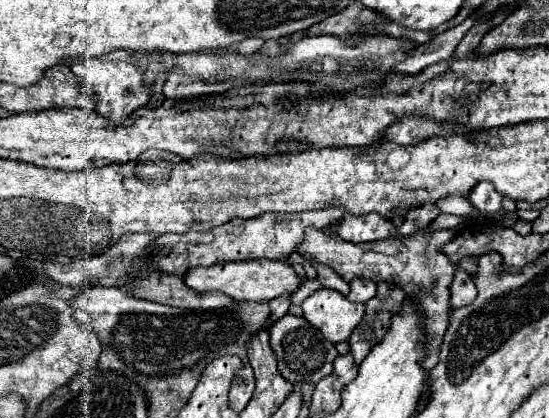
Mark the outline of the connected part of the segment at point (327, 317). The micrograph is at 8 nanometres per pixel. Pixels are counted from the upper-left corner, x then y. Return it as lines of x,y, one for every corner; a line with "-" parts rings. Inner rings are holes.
318,289
302,303
304,319
312,323
328,341
348,341
354,327
364,317
364,303
350,303
336,289

